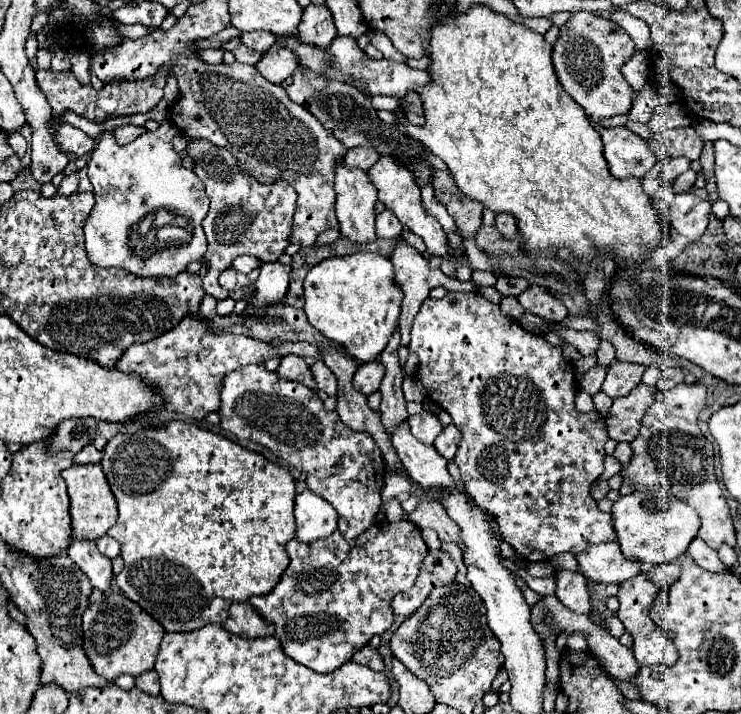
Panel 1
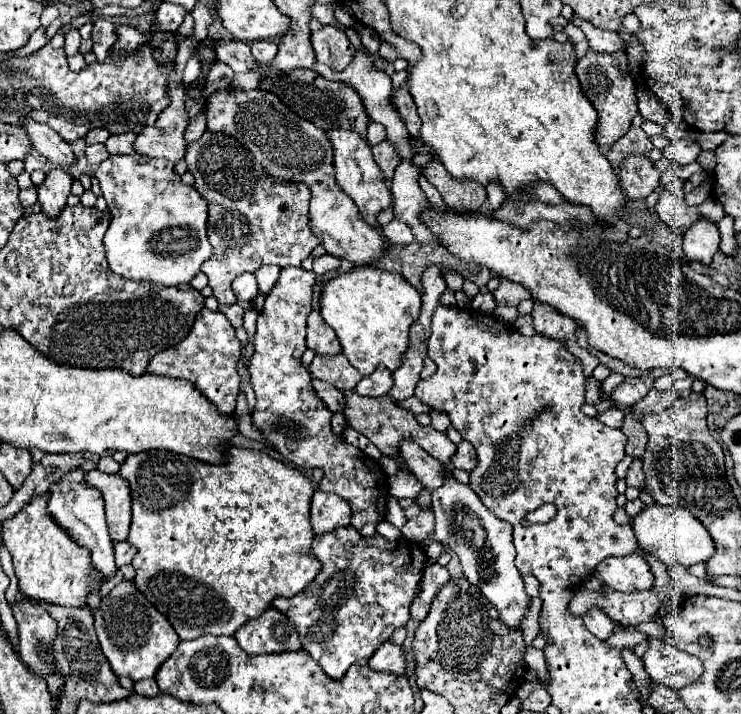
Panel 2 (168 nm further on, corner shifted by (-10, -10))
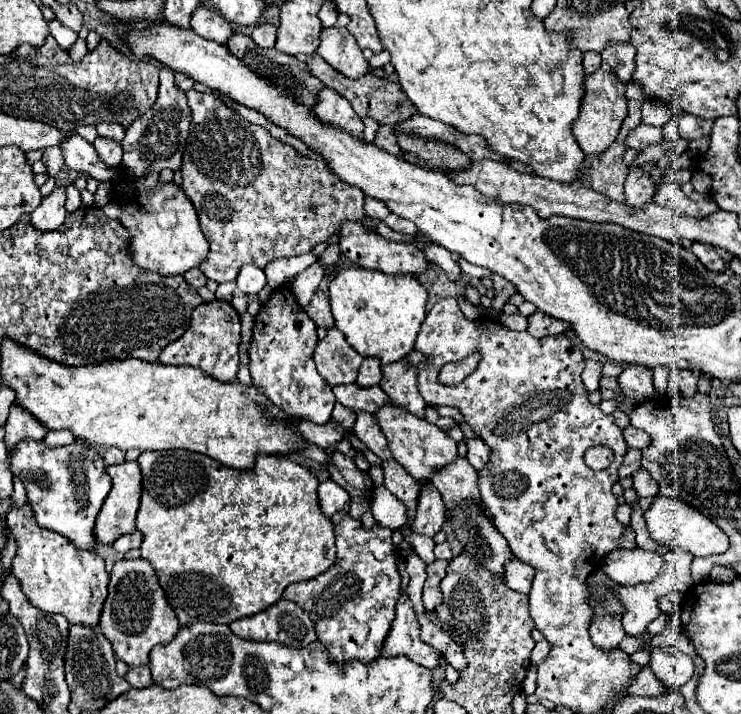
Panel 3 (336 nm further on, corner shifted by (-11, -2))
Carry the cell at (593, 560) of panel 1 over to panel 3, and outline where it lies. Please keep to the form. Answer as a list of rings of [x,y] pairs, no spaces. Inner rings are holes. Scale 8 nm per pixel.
[[[641,548],[613,550],[603,558],[601,570],[617,584],[635,586],[651,582],[663,568],[663,556]]]

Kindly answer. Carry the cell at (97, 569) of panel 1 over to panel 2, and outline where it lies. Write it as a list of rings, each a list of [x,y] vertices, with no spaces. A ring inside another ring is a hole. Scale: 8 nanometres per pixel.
[[[76,468],[72,472],[68,472],[62,480],[54,482],[50,486],[50,500],[48,500],[48,514],[50,518],[70,534],[70,538],[90,550],[90,564],[102,572],[104,576],[112,576],[116,572],[116,564],[114,564],[114,554],[112,554],[112,540],[106,528],[106,520],[104,520],[104,500],[102,494],[86,484],[84,480],[84,470]]]

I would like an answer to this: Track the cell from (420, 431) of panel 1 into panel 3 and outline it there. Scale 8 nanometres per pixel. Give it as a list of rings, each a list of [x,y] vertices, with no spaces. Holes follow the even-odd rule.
[[[389,402],[385,404],[385,408],[375,410],[375,420],[381,428],[381,432],[385,434],[387,442],[389,442],[389,450],[393,454],[393,458],[415,478],[415,480],[427,480],[429,474],[449,462],[453,462],[457,458],[457,442],[443,430],[439,430],[435,424],[411,416],[407,412],[403,412],[403,408],[399,408],[397,404]]]

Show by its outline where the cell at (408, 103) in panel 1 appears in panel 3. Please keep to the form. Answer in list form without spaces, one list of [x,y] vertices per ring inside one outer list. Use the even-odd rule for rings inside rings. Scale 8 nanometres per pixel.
[[[313,54],[313,58],[309,60],[309,72],[313,76],[317,76],[325,86],[329,88],[335,88],[341,96],[345,96],[353,110],[365,118],[373,118],[377,120],[379,124],[397,124],[397,122],[403,122],[403,120],[409,120],[413,114],[415,114],[415,106],[411,104],[411,100],[407,100],[407,94],[401,92],[401,84],[399,82],[389,82],[387,78],[379,78],[375,74],[367,74],[367,76],[361,76],[359,80],[347,80],[347,76],[343,76],[341,72],[337,72],[335,68],[331,68],[321,56]]]

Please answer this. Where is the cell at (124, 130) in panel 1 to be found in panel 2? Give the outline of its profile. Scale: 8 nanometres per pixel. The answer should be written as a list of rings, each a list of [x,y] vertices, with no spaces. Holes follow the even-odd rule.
[[[128,132],[128,134],[114,134],[114,136],[110,136],[104,142],[104,146],[106,146],[106,150],[110,154],[134,154],[134,150],[132,150],[134,136],[136,134],[132,134],[132,132]]]

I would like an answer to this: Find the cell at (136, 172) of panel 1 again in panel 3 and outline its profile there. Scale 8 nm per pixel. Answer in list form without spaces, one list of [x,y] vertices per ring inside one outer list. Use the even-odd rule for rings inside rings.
[[[117,166],[115,172],[119,172],[125,182],[127,200],[117,203],[121,208],[121,224],[129,230],[129,254],[131,260],[143,268],[157,272],[161,276],[177,276],[185,274],[187,270],[199,266],[209,252],[209,244],[199,228],[199,218],[195,212],[195,206],[187,200],[187,194],[181,186],[175,182],[163,182],[159,184],[159,174],[149,172],[141,178],[133,176],[131,170]]]

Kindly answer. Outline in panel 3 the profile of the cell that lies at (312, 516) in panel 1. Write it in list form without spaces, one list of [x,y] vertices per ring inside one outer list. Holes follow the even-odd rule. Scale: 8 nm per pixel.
[[[331,480],[321,482],[319,488],[317,488],[317,494],[319,494],[321,512],[327,518],[331,518],[335,512],[341,512],[341,510],[349,508],[349,494],[339,484],[335,484]]]

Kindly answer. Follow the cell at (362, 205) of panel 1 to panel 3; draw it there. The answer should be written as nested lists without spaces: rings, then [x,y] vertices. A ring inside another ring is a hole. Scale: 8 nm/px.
[[[323,88],[319,92],[319,100],[315,106],[315,114],[323,124],[335,124],[335,128],[343,128],[345,132],[351,132],[351,136],[363,138],[363,122],[347,104],[347,100],[335,92],[333,88]]]

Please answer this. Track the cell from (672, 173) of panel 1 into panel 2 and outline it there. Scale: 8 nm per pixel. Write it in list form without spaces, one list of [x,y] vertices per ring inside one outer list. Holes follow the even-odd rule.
[[[678,178],[672,184],[664,186],[656,204],[656,214],[678,234],[686,234],[688,228],[700,218],[688,214],[688,206],[684,200],[684,182]]]

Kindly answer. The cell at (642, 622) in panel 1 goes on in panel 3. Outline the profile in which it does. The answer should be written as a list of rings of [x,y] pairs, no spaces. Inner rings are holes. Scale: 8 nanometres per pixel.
[[[655,648],[647,664],[667,688],[681,688],[693,676],[693,660],[689,654],[673,648]]]

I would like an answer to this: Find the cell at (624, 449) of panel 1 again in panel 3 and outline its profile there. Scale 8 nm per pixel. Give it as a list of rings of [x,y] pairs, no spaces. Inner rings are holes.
[[[639,468],[639,472],[633,474],[633,488],[637,496],[657,496],[657,484],[651,478],[651,474],[645,468]]]

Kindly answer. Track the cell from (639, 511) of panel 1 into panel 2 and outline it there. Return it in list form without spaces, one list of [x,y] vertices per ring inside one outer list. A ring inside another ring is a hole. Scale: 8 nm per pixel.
[[[658,504],[646,506],[632,520],[632,528],[640,544],[638,550],[640,552],[646,550],[664,564],[692,566],[698,562],[708,562],[714,556],[714,542],[710,540],[710,532],[706,532],[706,528],[698,518],[694,518],[688,510],[680,506],[658,506]]]

